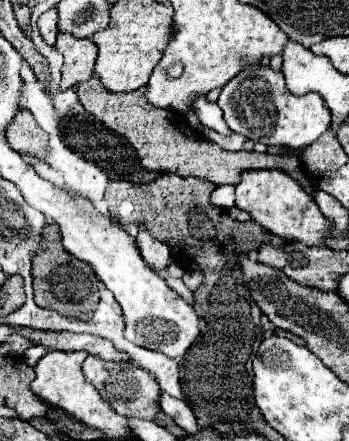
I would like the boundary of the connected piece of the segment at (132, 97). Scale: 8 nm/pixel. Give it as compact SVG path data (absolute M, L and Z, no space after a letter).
M88 82L88 84L80 84L76 88L76 92L78 92L78 100L86 108L86 112L90 112L96 120L106 120L106 124L110 124L112 132L124 136L136 148L140 164L146 170L154 170L154 172L162 172L162 174L174 172L180 176L198 176L198 178L214 182L216 186L222 186L222 184L238 184L240 174L244 170L278 168L278 170L284 170L286 174L290 174L292 178L296 178L304 186L304 190L310 196L314 196L316 188L314 188L312 180L304 174L302 164L296 154L274 156L274 154L258 154L254 150L252 152L224 150L218 144L200 136L196 130L192 130L186 124L184 114L150 106L144 98L144 88L118 94L118 92L106 92L106 88L102 88L94 82Z

